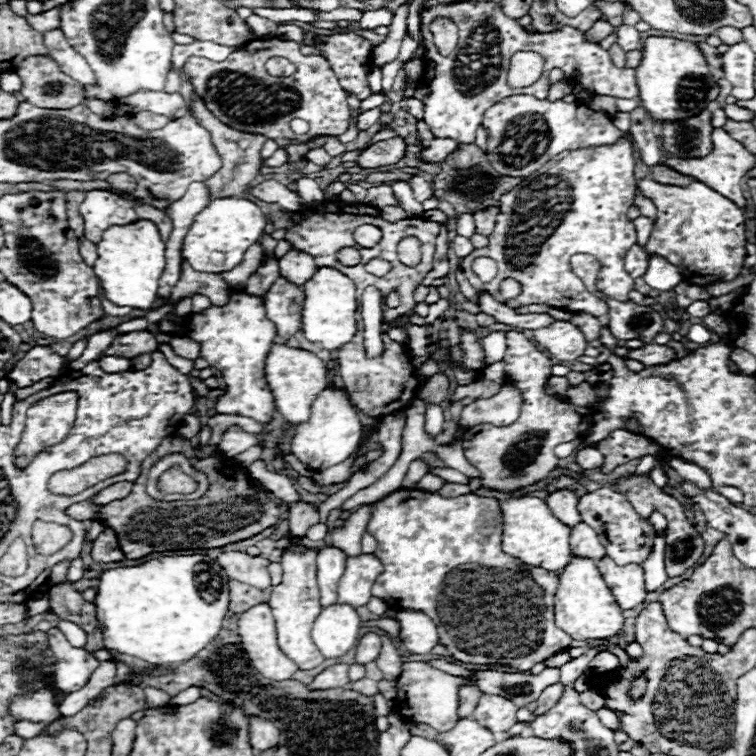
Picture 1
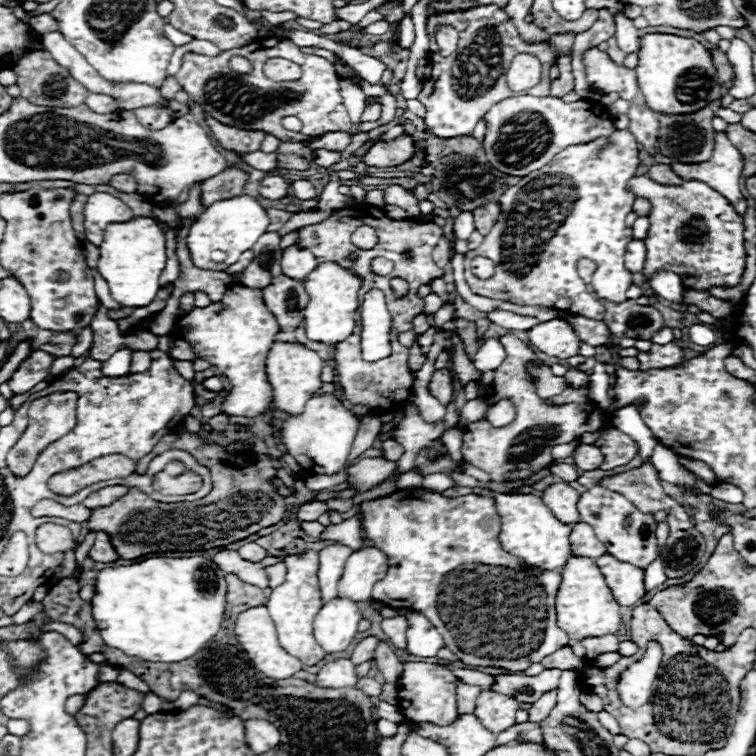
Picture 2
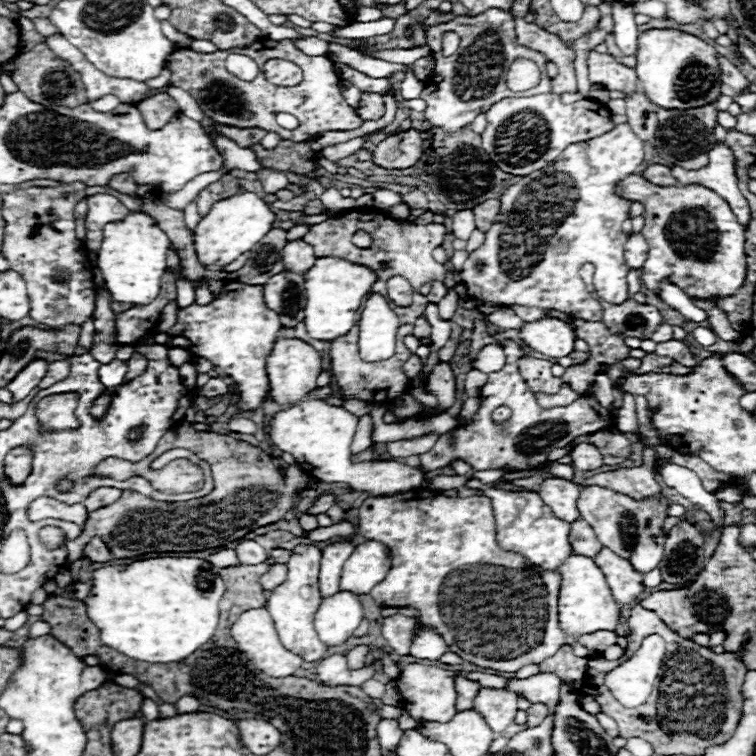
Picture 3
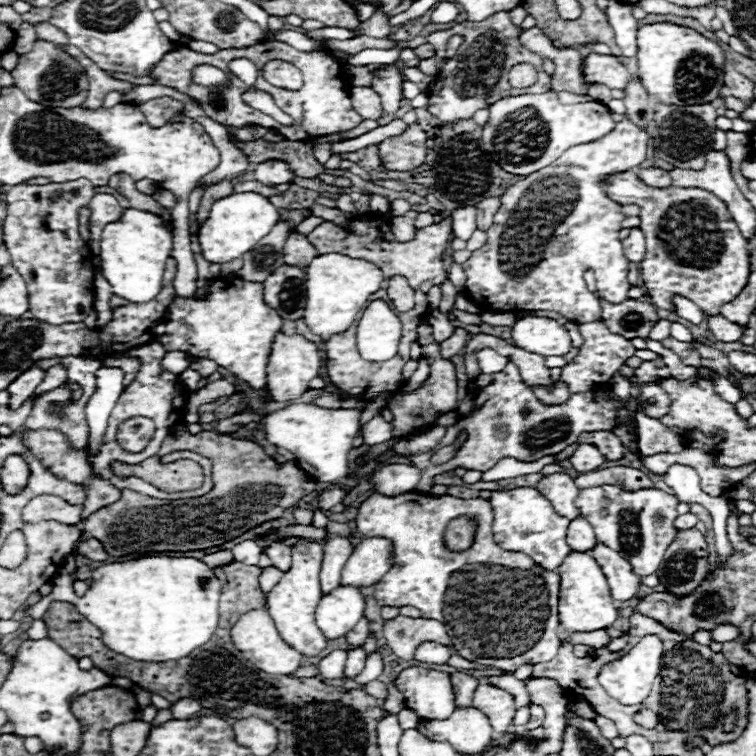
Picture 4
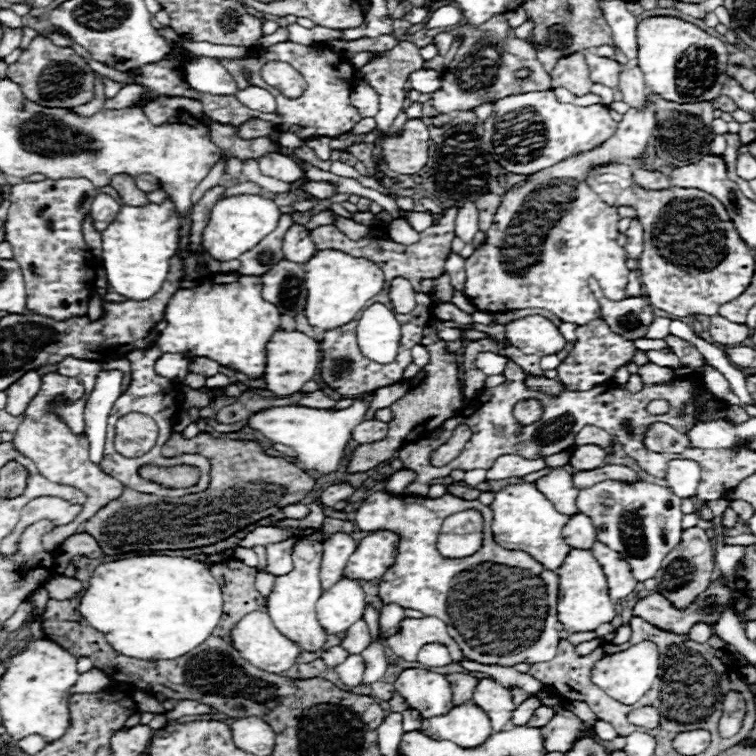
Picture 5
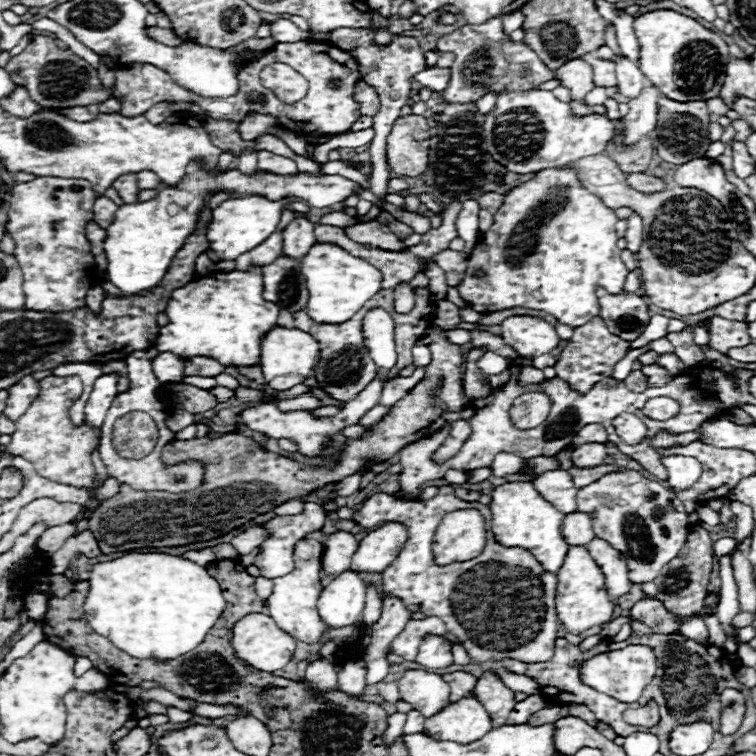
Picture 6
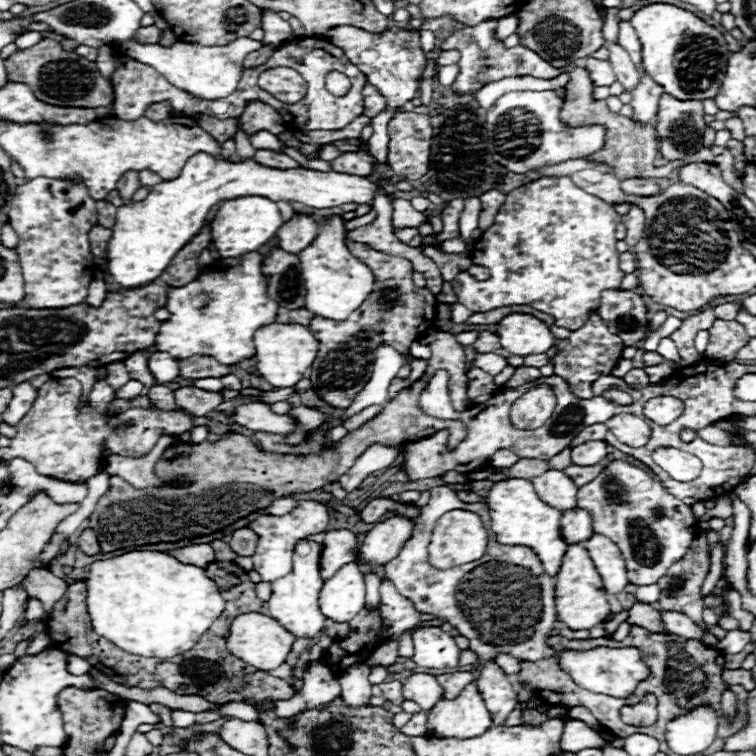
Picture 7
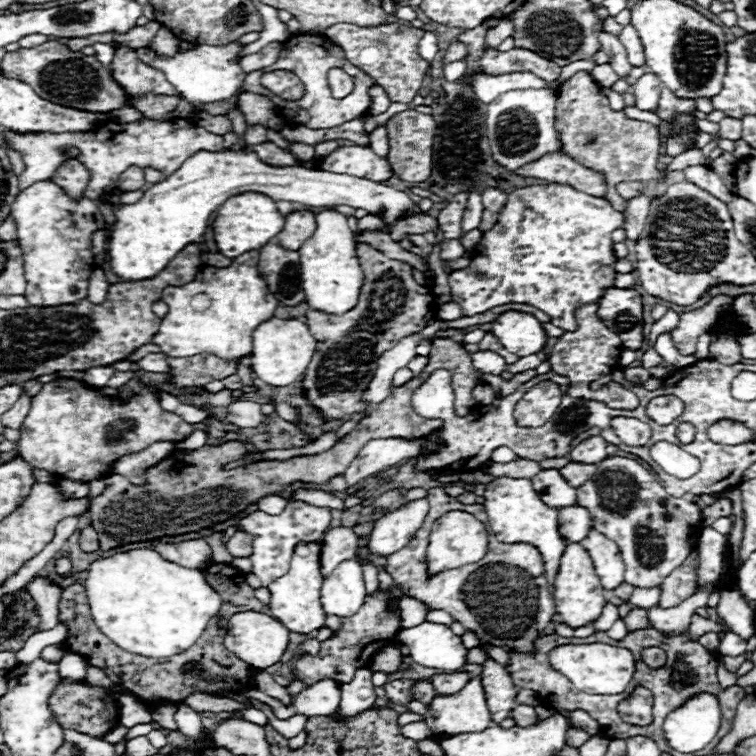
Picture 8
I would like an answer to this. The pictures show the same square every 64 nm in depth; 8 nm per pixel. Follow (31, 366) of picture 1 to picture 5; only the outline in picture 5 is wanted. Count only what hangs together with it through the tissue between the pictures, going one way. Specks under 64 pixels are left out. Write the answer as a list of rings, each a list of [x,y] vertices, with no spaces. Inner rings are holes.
[[[26,372],[26,376],[18,378],[8,390],[8,404],[6,404],[6,410],[12,414],[12,416],[18,416],[26,410],[26,406],[30,404],[30,400],[36,396],[36,392],[40,390],[40,384],[42,384],[42,376],[38,372]]]

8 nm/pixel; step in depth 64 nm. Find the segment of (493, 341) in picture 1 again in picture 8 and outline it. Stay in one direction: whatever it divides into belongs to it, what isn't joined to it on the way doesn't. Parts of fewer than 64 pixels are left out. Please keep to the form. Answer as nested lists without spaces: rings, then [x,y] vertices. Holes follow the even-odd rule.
[[[480,350],[472,356],[472,364],[476,370],[484,372],[484,374],[494,374],[494,376],[500,376],[502,370],[506,368],[506,362],[502,356],[498,356],[496,352],[490,352],[490,350]]]

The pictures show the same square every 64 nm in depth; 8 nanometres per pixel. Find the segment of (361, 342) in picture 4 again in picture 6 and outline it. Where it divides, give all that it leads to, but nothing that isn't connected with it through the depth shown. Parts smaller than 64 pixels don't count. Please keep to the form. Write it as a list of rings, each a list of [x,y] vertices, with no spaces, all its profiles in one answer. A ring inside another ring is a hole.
[[[372,308],[362,322],[364,346],[380,370],[390,370],[396,364],[394,348],[394,322],[392,316],[382,308]]]

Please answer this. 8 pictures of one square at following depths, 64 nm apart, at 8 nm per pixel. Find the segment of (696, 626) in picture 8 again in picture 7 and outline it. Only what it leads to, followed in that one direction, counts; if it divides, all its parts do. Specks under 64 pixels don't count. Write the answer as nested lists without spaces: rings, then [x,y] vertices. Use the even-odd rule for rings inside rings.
[[[700,530],[696,532],[694,536],[694,542],[690,544],[690,550],[684,554],[682,560],[678,560],[676,564],[670,566],[668,574],[662,576],[658,580],[658,586],[660,586],[660,598],[658,598],[658,604],[662,610],[674,610],[674,612],[684,612],[686,616],[690,616],[694,622],[702,624],[702,610],[706,608],[704,606],[704,600],[702,600],[702,584],[704,584],[704,578],[708,576],[708,570],[710,570],[710,548],[706,544],[706,530]]]

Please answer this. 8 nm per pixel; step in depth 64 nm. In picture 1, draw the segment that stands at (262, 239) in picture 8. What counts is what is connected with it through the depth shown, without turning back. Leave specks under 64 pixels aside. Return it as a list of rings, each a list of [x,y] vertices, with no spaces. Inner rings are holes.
[[[216,198],[212,200],[190,226],[182,244],[182,258],[198,272],[226,272],[238,266],[244,252],[264,234],[266,228],[264,212],[248,198]]]

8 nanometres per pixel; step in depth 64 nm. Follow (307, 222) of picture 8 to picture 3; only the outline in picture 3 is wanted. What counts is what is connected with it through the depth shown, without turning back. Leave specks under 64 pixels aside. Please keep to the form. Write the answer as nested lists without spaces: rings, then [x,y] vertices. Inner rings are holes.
[[[304,240],[288,242],[286,248],[282,250],[282,264],[284,264],[286,272],[306,274],[314,266],[314,262],[316,262],[314,250]]]

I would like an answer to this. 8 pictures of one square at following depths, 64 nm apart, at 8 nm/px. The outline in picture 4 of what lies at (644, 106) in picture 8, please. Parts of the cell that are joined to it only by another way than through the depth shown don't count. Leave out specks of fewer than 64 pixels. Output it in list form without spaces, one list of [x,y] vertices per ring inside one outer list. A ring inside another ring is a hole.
[[[624,118],[600,140],[568,148],[554,164],[512,184],[500,196],[502,206],[494,216],[492,228],[486,230],[488,244],[474,250],[462,264],[466,274],[466,296],[486,310],[554,310],[578,324],[600,320],[602,312],[594,310],[594,296],[588,302],[588,290],[582,278],[584,270],[604,268],[604,274],[610,274],[610,280],[624,280],[624,284],[628,284],[628,260],[618,238],[624,220],[622,204],[610,200],[606,192],[600,190],[600,182],[606,180],[606,176],[640,166],[646,158],[646,146],[648,134]]]

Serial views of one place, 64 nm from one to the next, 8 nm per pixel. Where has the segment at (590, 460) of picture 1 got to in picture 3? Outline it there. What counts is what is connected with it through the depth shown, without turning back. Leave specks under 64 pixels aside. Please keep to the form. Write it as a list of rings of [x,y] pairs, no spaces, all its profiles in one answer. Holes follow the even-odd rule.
[[[578,444],[572,452],[572,466],[580,472],[586,472],[586,470],[596,470],[602,466],[602,454],[598,452],[596,446],[592,444]]]

